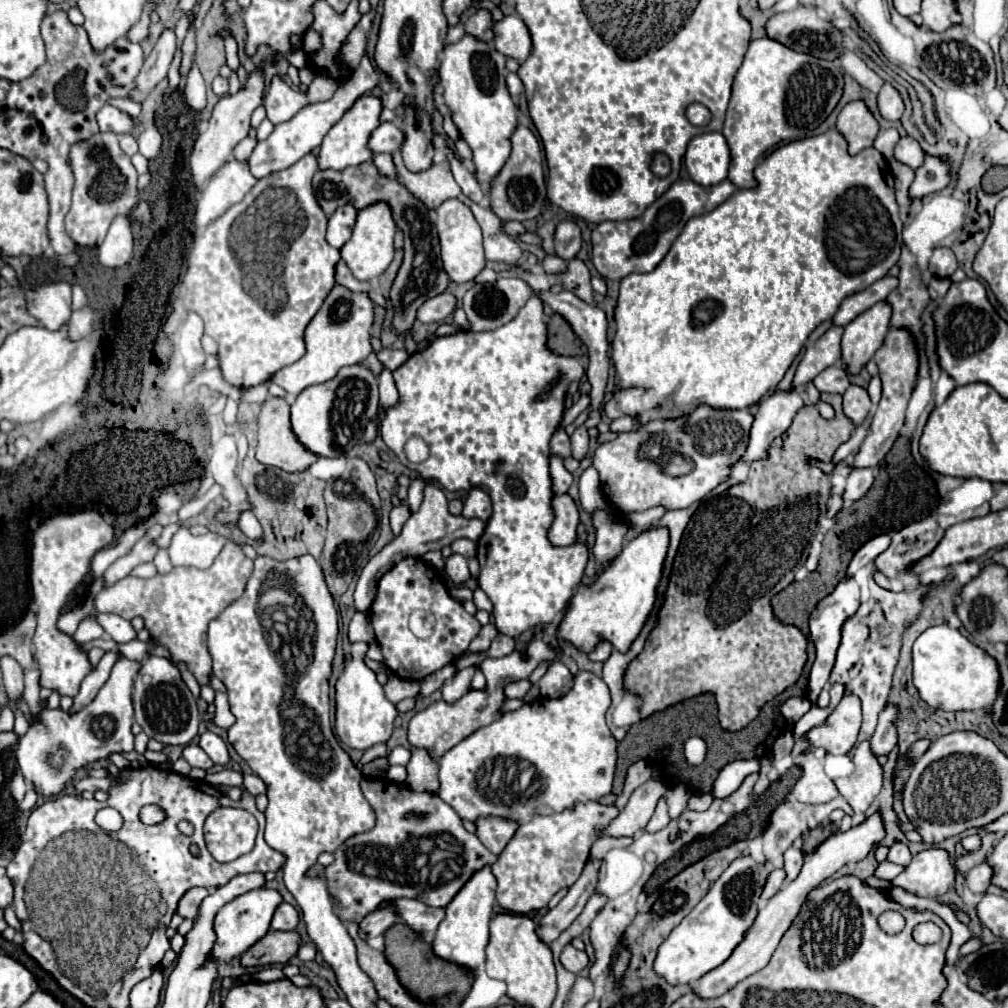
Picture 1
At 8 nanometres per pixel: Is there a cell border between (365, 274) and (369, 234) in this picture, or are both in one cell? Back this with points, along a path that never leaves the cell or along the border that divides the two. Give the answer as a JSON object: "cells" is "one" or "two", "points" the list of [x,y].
{"cells":"one","points":[[368,252]]}

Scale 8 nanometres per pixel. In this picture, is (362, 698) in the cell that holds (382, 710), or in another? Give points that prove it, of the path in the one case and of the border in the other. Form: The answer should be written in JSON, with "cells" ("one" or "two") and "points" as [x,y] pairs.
{"cells":"one","points":[[372,698]]}

